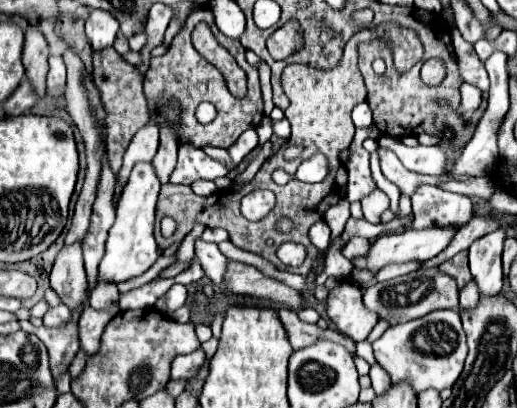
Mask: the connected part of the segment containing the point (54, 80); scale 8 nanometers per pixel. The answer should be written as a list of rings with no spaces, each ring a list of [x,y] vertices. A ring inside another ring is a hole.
[[[49,56],[49,76],[47,76],[47,92],[51,96],[63,92],[65,88],[65,62],[61,56]]]

